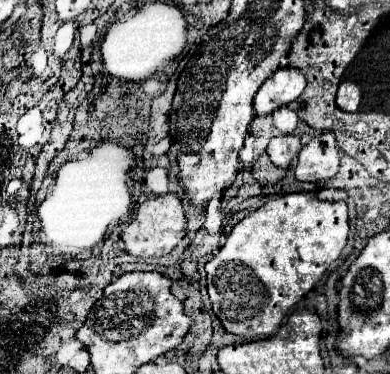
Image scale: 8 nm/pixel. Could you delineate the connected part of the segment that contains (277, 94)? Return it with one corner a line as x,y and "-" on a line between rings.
279,68
259,88
259,92
255,96
255,102
253,102
255,116
267,116
277,108
295,102
303,94
305,84
307,84
305,76
299,70

